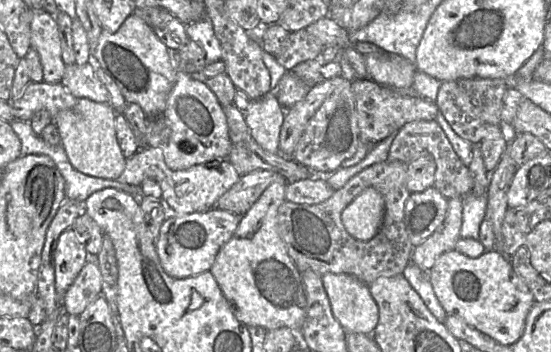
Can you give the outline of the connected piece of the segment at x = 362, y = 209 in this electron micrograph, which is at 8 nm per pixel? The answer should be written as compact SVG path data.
M369 187L343 210L341 221L353 238L367 241L378 233L383 222L384 211L385 202L382 194Z

